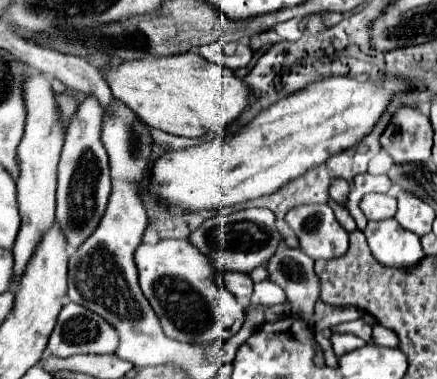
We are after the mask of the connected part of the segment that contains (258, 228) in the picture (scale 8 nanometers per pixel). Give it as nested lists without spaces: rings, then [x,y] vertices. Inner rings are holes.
[[[249,208],[249,210],[239,210],[227,216],[213,216],[205,220],[193,234],[191,242],[195,240],[195,246],[199,252],[209,256],[213,260],[213,266],[221,270],[237,270],[237,272],[249,272],[257,266],[263,266],[277,250],[281,234],[277,232],[275,226],[275,216],[271,210],[265,208]]]

